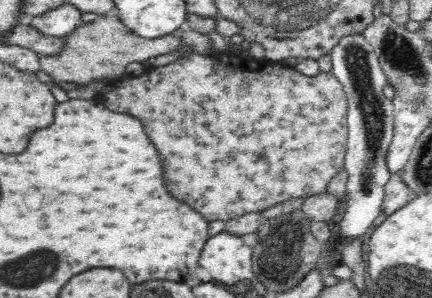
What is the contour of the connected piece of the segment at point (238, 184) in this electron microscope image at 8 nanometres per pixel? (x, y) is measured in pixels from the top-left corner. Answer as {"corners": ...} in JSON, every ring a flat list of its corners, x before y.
{"corners":[[227,52,211,56,191,53,169,65,147,67,138,77,123,76,113,90,99,98,107,109,137,117,145,125,165,159,169,193,193,205,207,221,232,220,293,197,318,195,344,167,348,97,331,72,308,77,280,61,259,62]]}

